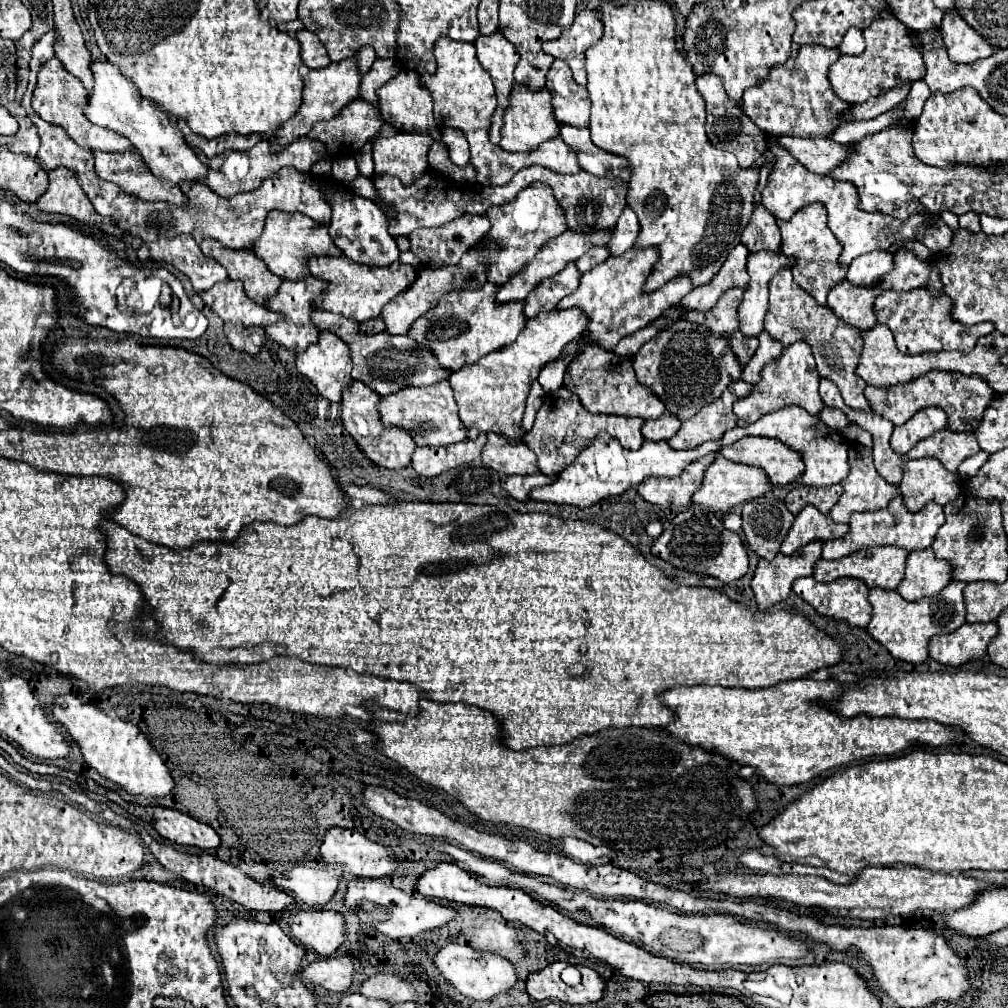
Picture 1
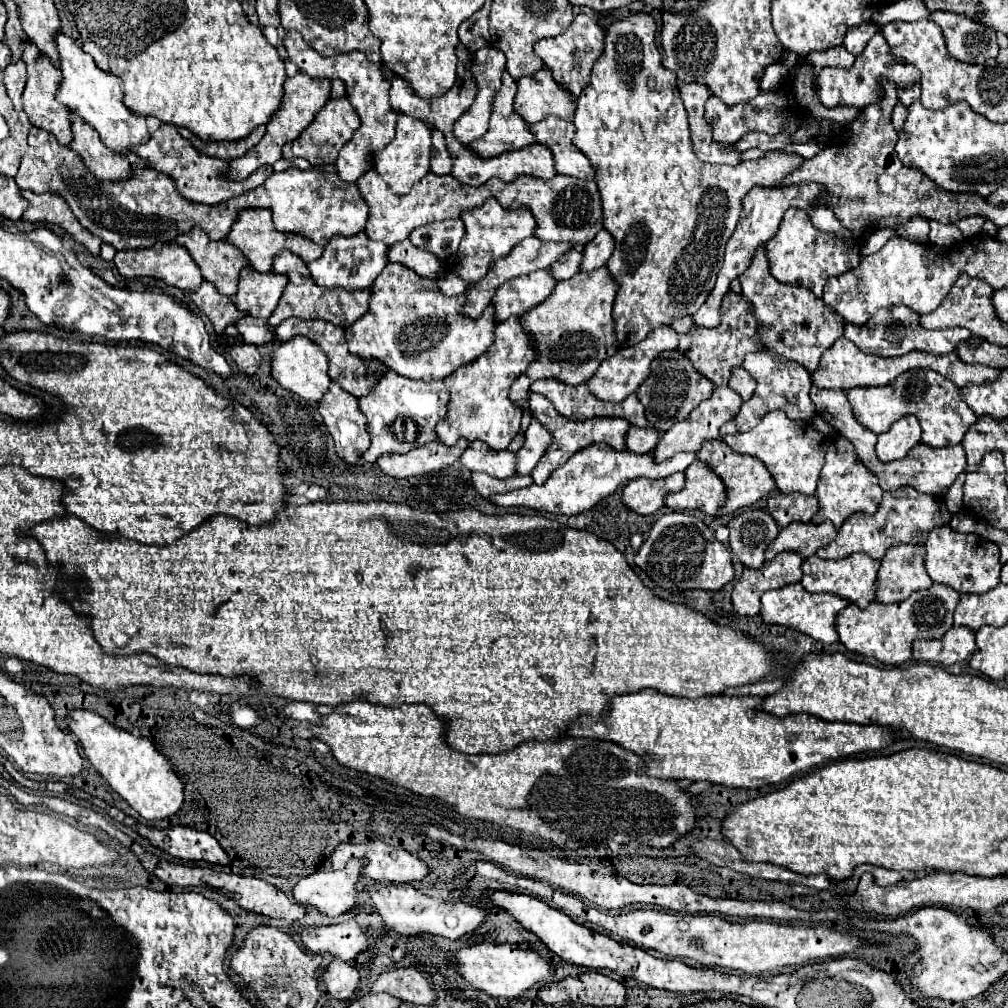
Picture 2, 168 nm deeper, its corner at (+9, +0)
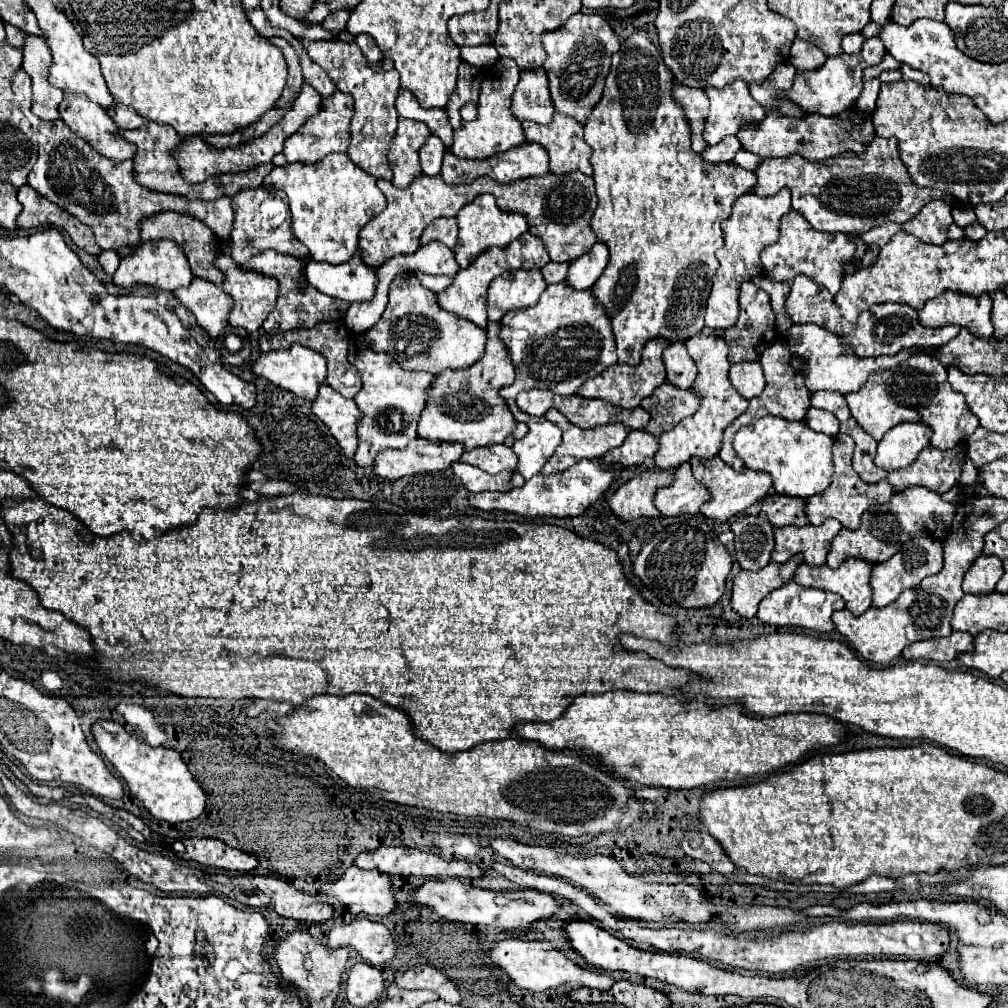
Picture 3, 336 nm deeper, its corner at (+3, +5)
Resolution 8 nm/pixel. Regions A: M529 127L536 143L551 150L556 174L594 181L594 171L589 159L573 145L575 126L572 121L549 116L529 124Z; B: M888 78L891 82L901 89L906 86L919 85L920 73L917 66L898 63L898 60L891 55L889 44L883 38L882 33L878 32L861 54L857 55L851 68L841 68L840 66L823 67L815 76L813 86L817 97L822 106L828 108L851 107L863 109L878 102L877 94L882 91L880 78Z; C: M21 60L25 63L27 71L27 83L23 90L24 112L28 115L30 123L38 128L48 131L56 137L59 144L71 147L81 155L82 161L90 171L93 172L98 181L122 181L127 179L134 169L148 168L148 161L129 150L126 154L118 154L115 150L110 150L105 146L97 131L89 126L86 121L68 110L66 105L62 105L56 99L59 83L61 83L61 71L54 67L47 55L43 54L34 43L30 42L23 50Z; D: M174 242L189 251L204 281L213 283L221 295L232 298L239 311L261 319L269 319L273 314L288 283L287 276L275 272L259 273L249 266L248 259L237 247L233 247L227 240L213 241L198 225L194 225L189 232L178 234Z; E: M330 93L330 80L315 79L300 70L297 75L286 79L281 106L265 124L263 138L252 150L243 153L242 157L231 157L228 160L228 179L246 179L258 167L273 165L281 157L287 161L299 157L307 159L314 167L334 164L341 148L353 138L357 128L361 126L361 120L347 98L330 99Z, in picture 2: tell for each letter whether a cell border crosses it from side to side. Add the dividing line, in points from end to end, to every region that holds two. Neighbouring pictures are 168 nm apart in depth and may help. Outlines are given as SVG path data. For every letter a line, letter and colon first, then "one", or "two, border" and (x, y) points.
A: one
B: one
C: two, border (70, 112), (69, 120), (72, 139), (68, 146)
D: two, border (249, 267), (239, 273), (238, 285), (232, 298)
E: two, border (329, 98), (316, 113), (312, 121), (294, 139), (287, 142), (281, 148), (282, 156)

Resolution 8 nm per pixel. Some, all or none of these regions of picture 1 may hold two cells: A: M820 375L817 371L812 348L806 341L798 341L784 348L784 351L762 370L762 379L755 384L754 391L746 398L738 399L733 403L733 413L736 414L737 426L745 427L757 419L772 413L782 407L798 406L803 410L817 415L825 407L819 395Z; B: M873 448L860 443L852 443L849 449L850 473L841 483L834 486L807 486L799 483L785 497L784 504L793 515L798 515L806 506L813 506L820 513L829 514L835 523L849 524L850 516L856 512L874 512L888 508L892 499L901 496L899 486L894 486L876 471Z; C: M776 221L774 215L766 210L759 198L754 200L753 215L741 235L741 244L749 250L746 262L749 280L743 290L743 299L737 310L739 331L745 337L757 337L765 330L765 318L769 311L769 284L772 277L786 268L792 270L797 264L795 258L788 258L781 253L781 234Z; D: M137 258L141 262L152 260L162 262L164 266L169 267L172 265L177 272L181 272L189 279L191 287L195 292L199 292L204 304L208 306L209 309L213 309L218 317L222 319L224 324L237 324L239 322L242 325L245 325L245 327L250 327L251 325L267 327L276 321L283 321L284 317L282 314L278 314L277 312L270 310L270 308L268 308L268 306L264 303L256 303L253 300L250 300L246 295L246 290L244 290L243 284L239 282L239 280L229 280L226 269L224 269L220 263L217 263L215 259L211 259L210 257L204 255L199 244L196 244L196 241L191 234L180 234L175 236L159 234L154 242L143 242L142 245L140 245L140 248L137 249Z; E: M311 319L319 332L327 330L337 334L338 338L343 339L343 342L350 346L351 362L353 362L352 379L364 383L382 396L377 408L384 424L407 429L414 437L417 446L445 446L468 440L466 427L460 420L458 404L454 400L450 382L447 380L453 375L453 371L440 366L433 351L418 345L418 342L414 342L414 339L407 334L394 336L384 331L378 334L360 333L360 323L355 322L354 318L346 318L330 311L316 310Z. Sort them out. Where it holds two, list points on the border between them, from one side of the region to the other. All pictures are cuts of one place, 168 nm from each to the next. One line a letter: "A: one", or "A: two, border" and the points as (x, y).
A: one
B: two, border (840, 483), (842, 492), (829, 513)
C: two, border (780, 250), (761, 249), (749, 252)
D: two, border (229, 280), (217, 282), (199, 292)
E: two, border (446, 380), (422, 386), (403, 386), (382, 397)

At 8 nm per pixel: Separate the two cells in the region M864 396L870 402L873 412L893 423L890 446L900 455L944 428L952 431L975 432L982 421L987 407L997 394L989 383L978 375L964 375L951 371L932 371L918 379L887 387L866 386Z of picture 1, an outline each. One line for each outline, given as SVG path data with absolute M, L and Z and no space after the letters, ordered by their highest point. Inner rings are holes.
M932 371L918 379L899 385L887 387L866 386L864 396L870 402L873 412L878 413L893 423L901 426L918 411L926 407L941 407L947 415L947 428L952 431L975 432L982 421L987 407L997 394L991 390L989 383L978 375L964 375L951 371Z
M926 407L901 426L893 426L890 446L896 453L906 455L918 441L944 428L947 428L946 412L941 407Z

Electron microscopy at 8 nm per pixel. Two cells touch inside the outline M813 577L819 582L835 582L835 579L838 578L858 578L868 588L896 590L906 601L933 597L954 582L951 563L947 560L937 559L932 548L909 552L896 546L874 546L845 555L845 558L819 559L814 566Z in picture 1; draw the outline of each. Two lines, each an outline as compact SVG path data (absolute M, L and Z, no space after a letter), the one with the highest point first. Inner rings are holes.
M874 546L845 555L845 558L835 560L819 559L813 570L813 577L819 582L835 582L838 578L858 578L868 588L895 590L905 576L905 567L909 551L896 546Z
M926 548L909 552L905 576L895 590L906 601L918 601L938 595L951 582L954 582L951 563L937 559L932 548Z

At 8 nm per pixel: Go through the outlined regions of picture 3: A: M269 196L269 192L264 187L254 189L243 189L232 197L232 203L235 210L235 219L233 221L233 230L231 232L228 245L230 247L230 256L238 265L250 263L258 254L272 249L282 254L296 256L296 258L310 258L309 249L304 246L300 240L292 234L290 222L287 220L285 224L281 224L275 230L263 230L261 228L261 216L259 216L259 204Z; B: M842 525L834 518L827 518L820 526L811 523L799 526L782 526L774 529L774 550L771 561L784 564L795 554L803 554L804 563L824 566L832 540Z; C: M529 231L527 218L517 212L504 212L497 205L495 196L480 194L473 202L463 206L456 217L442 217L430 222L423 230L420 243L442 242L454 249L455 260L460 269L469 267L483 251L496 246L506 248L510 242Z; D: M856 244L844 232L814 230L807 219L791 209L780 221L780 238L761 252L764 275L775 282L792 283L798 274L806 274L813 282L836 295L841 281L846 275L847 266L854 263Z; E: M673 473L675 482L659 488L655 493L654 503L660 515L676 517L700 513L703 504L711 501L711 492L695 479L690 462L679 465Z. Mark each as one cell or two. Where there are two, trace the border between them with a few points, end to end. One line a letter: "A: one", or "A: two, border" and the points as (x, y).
A: one
B: one
C: two, border (456, 216), (458, 234), (454, 249)
D: one
E: one

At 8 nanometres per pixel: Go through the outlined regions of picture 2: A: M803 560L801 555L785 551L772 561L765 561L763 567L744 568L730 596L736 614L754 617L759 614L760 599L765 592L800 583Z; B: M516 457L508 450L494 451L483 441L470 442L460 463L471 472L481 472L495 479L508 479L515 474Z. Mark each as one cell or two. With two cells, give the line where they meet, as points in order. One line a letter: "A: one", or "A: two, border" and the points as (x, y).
A: one
B: one

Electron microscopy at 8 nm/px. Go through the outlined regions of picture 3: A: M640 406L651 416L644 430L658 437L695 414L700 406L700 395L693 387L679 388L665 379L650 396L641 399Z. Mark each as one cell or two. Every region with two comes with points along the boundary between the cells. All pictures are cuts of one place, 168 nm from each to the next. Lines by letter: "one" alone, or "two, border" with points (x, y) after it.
A: one

